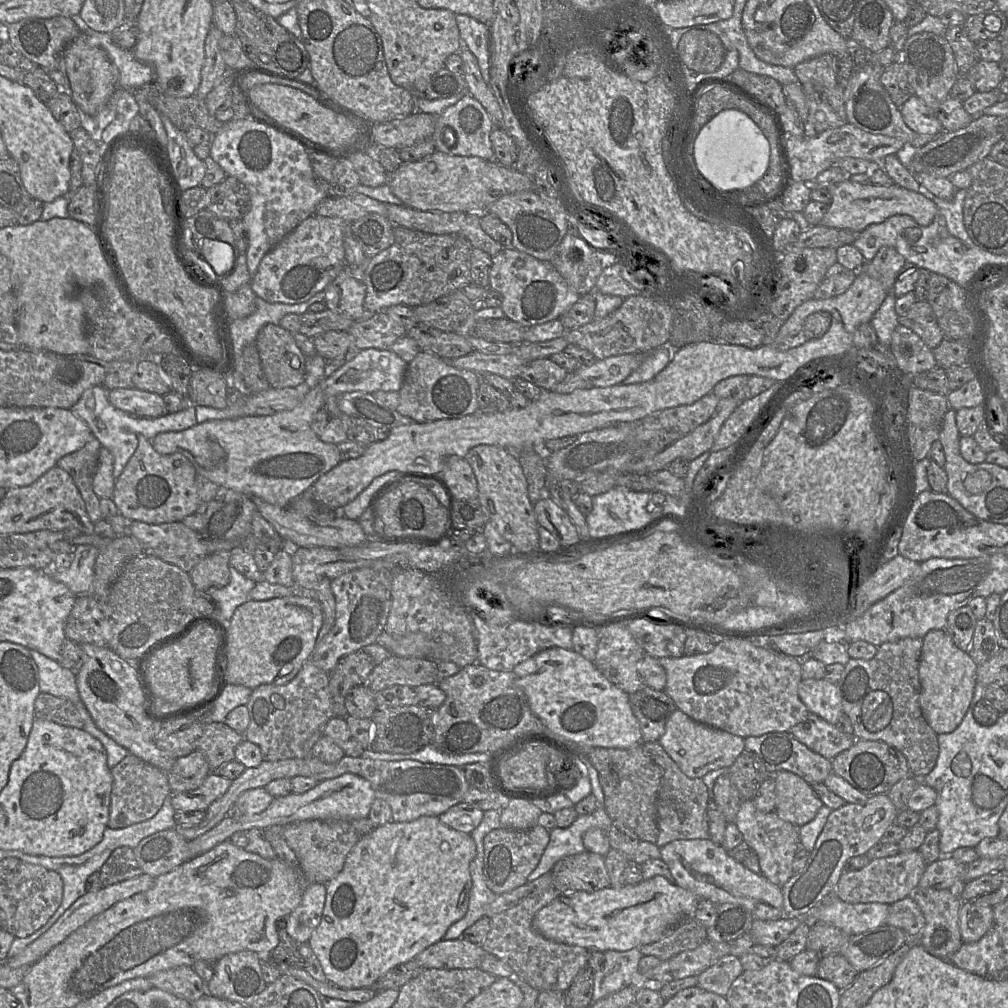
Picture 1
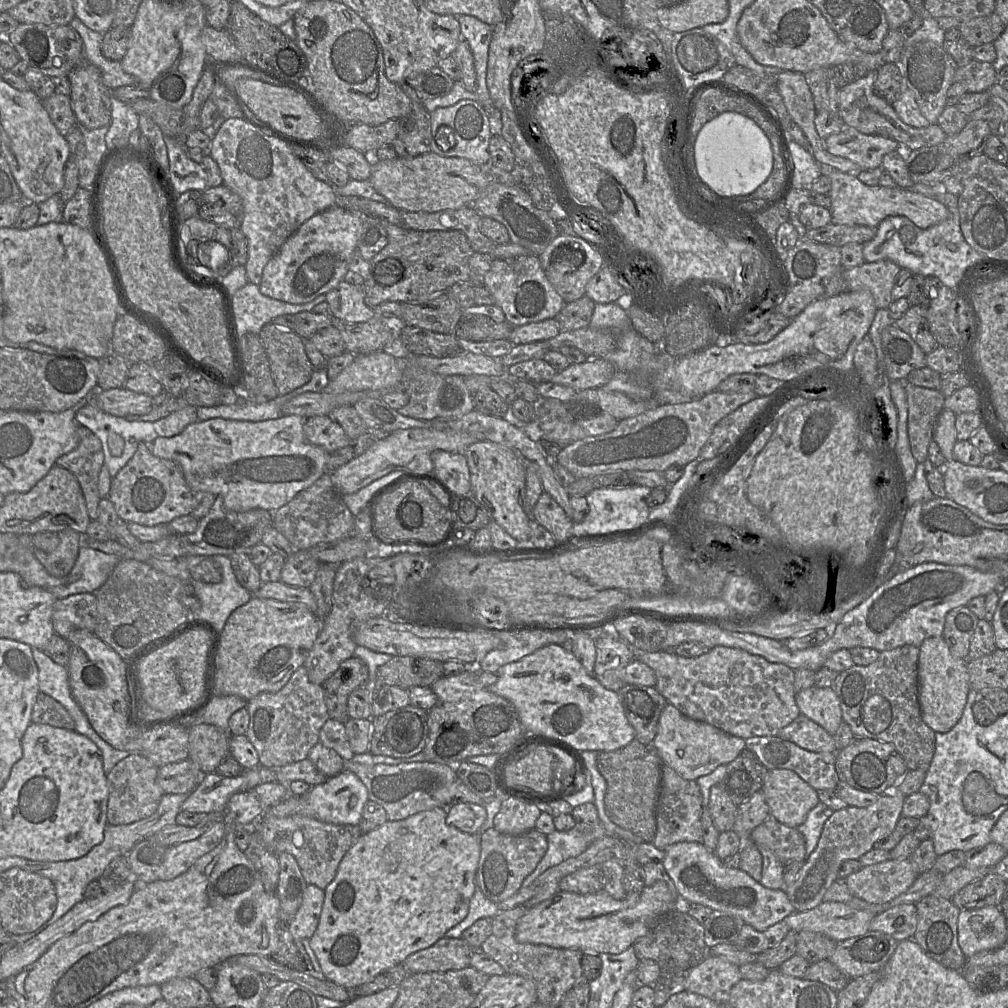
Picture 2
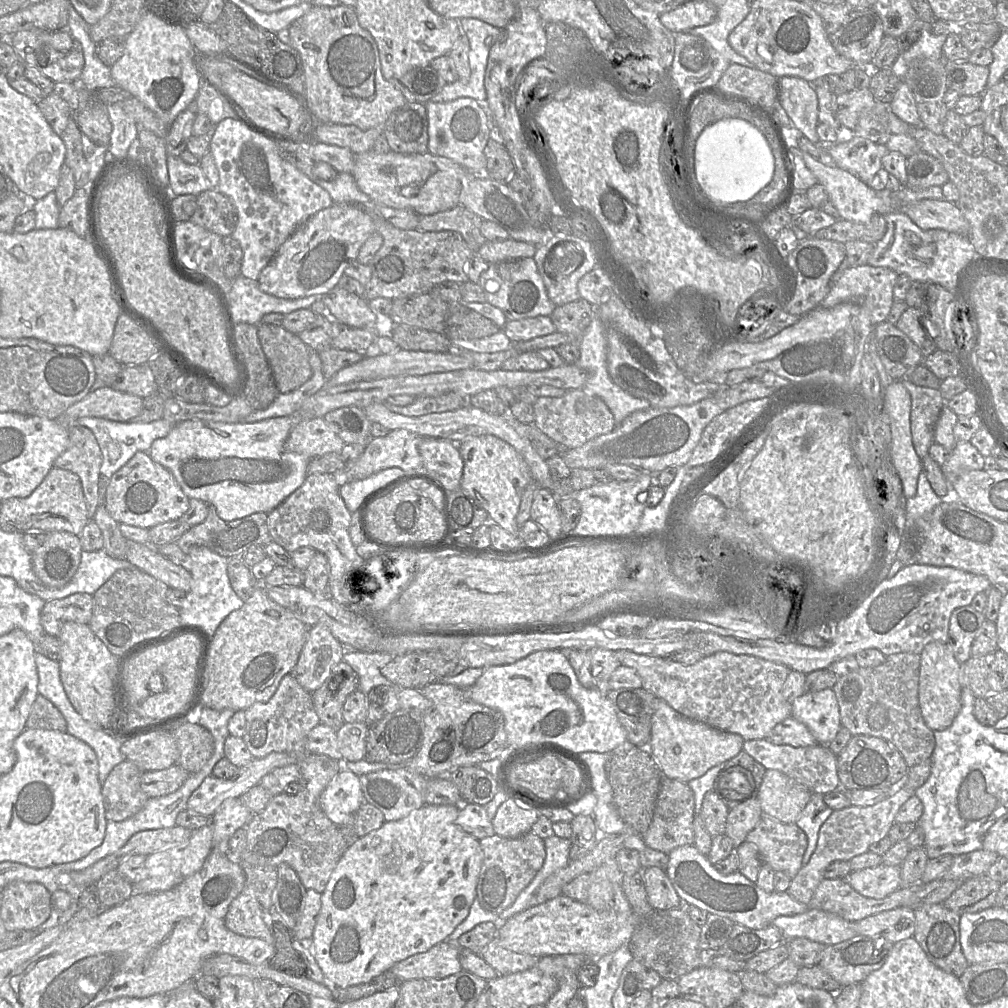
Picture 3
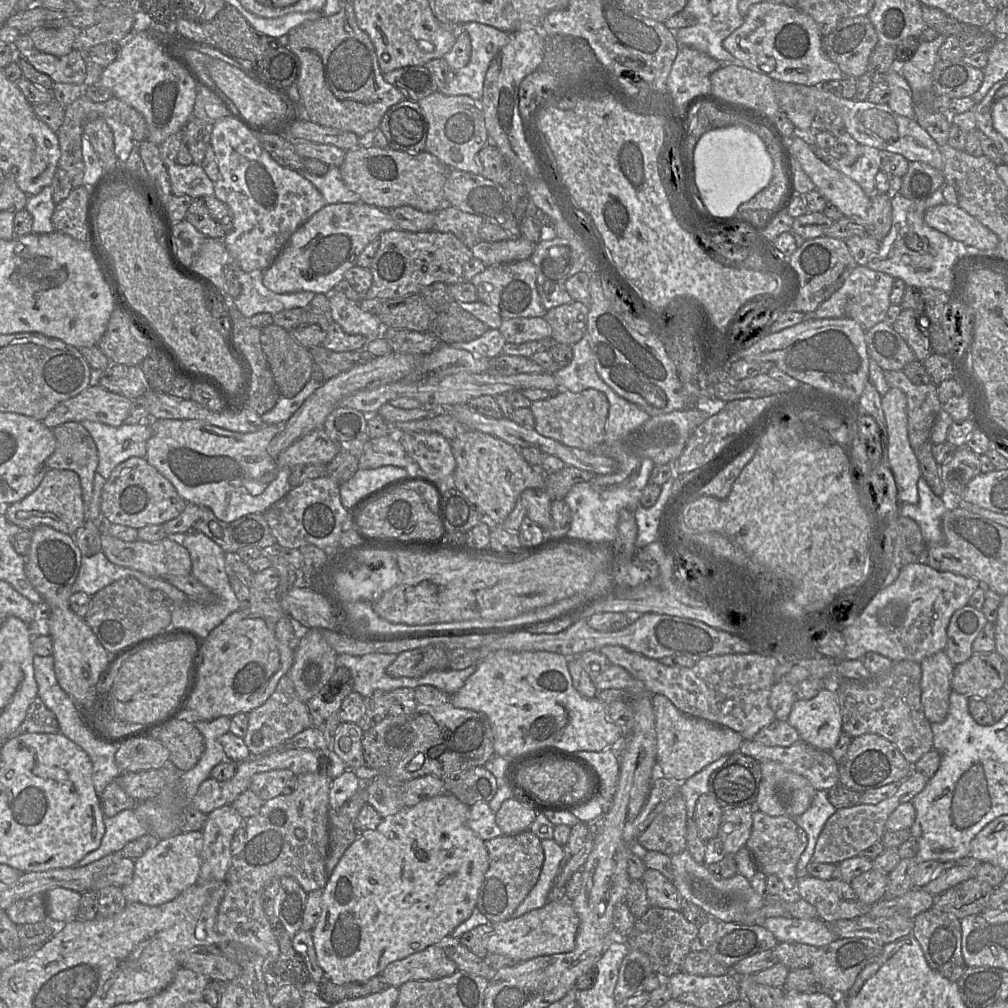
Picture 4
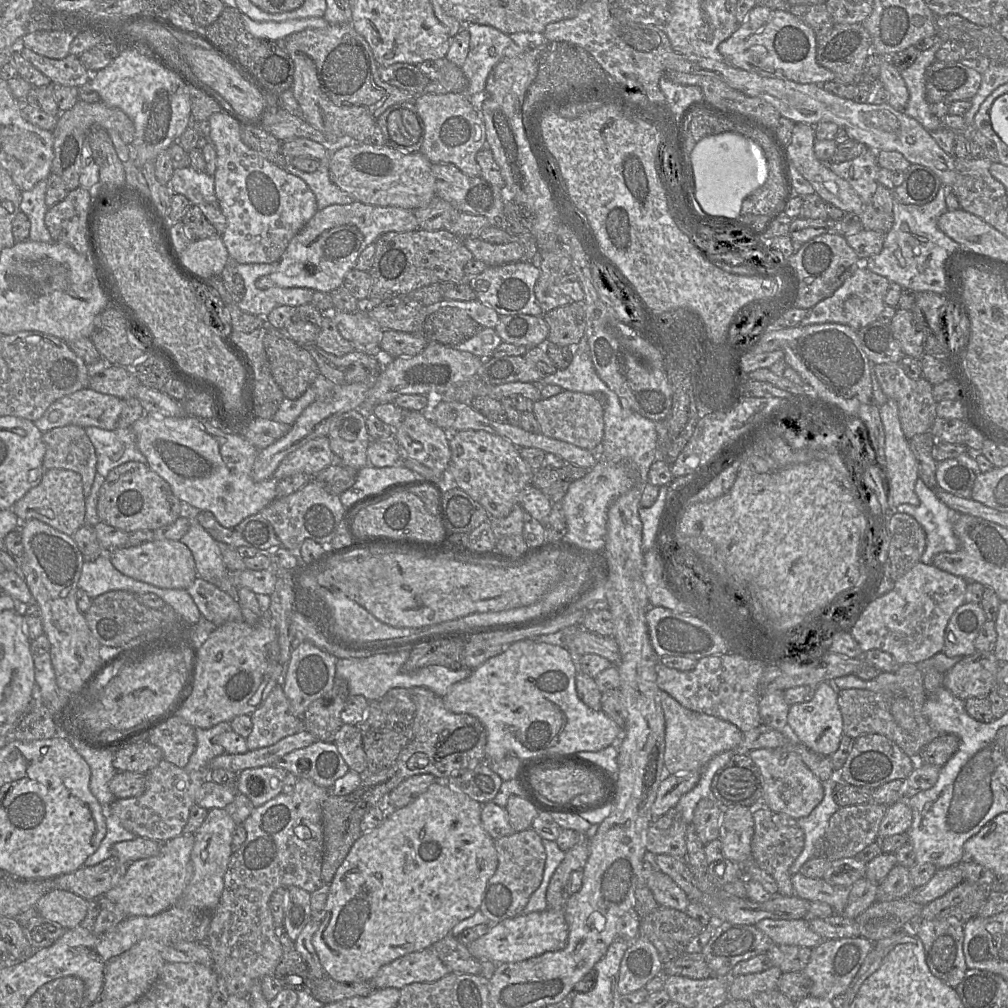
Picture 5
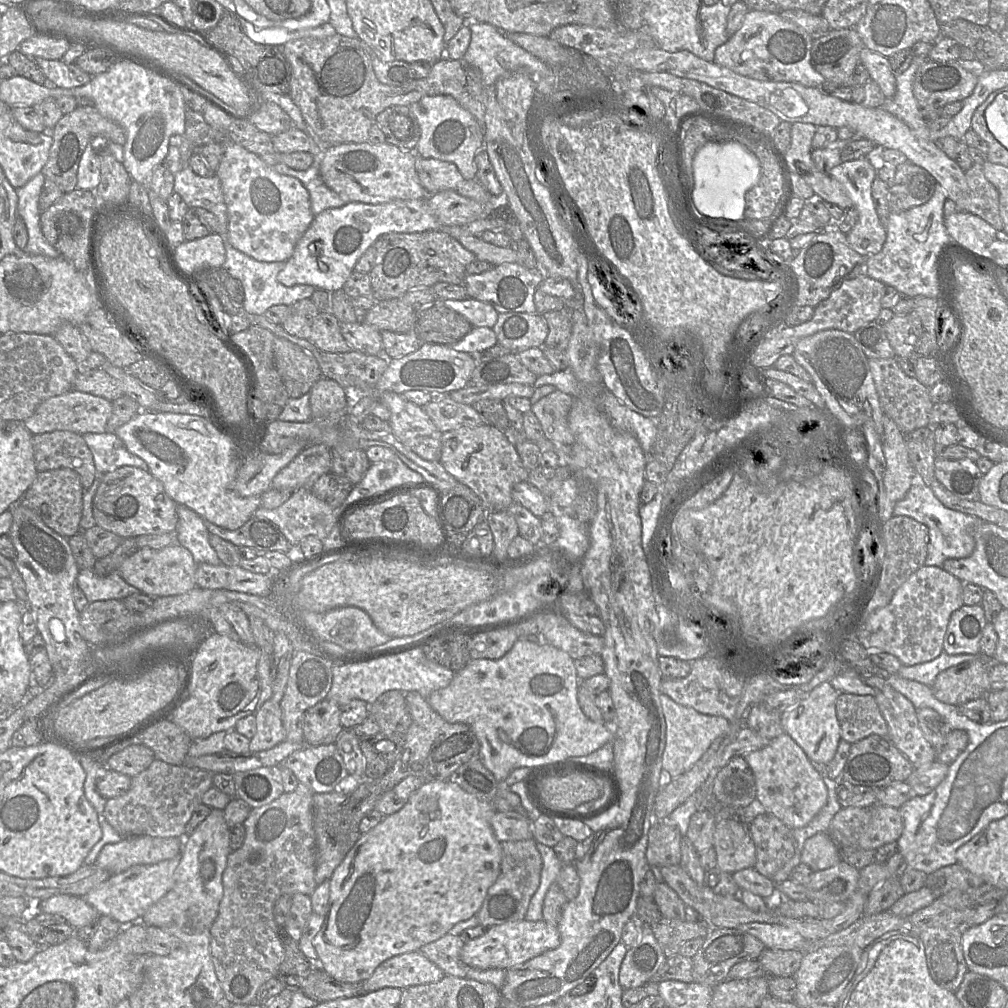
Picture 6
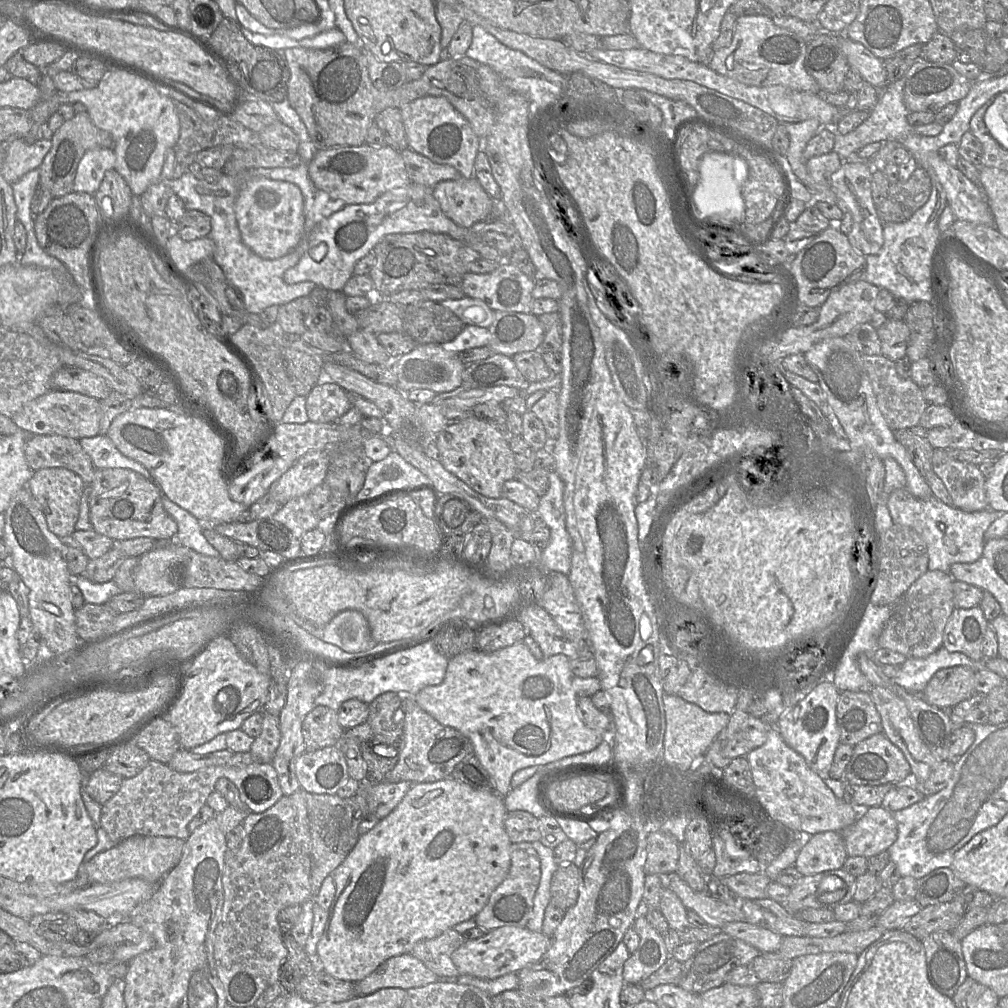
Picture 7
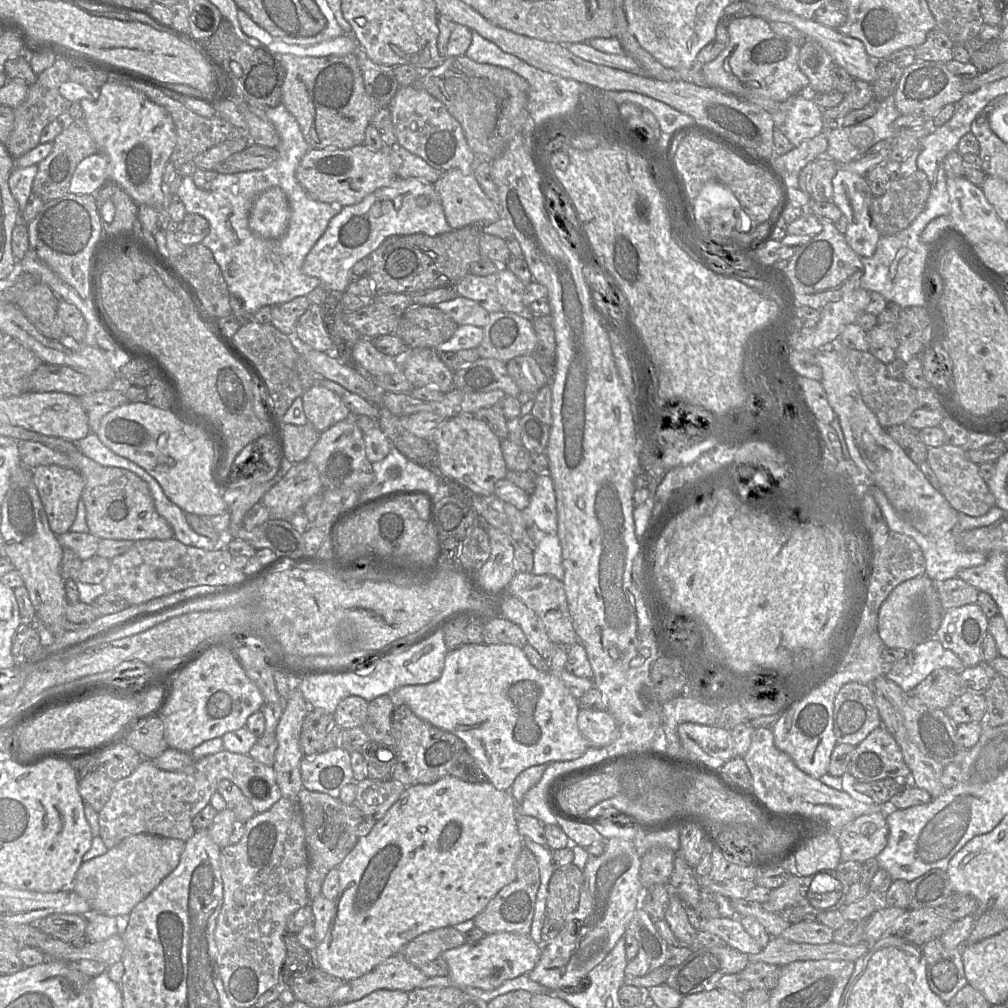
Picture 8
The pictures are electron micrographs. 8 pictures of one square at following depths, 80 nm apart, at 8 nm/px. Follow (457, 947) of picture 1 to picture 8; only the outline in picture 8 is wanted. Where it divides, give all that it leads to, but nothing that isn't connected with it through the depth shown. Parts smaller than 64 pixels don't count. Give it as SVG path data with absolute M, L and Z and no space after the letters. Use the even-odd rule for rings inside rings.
M399 954L389 957L369 973L345 982L332 996L332 1004L347 1004L364 998L376 990L411 992L428 977Z

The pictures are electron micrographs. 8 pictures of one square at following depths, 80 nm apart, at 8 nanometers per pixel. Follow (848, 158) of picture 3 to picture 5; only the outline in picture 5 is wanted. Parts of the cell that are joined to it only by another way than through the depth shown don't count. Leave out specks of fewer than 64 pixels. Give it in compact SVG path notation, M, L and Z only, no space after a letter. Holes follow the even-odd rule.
M868 148L852 160L829 163L829 168L851 185L863 204L870 202L878 185L876 174L880 167L877 163L877 152Z

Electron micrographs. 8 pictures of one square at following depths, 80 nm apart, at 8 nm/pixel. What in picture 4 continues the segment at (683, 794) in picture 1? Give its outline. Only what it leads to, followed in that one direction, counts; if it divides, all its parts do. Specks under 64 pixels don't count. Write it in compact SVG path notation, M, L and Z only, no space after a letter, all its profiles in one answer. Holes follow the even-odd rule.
M680 792L673 795L649 827L637 838L647 851L668 856L686 850L687 810Z

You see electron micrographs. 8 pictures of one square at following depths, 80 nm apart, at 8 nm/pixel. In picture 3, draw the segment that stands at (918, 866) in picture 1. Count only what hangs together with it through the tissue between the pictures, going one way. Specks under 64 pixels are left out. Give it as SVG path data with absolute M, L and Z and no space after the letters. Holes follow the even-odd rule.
M880 864L852 871L847 876L847 882L866 898L883 899L901 887L900 866Z

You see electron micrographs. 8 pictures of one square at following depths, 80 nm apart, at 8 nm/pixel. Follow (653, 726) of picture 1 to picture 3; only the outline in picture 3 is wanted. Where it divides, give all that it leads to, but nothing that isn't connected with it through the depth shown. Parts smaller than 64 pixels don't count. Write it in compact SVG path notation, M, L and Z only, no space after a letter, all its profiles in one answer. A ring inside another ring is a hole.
M642 687L610 690L606 696L612 702L618 720L627 732L628 742L639 747L647 747L655 701L660 698Z

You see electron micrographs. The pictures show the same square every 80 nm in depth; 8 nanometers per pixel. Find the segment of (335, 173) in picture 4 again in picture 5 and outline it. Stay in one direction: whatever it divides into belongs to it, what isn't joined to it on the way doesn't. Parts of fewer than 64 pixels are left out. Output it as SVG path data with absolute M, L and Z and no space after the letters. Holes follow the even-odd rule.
M328 159L319 160L319 167L312 173L307 173L295 168L290 162L283 169L302 179L314 193L317 208L321 210L332 204L346 205L354 199L335 185L329 174Z

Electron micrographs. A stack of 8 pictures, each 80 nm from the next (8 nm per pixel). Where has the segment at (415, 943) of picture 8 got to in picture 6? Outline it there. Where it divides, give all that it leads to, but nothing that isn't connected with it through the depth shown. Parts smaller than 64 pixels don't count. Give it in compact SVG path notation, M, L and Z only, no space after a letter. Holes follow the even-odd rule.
M448 933L440 939L422 946L419 951L446 975L465 978L471 967L460 958L464 944L460 935Z

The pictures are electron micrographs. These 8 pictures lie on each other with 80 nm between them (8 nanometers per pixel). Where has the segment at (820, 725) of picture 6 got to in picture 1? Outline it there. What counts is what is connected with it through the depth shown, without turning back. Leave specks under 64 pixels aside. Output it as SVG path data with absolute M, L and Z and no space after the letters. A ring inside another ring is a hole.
M802 679L798 694L811 714L816 714L835 725L842 710L841 693L838 684L822 679Z

